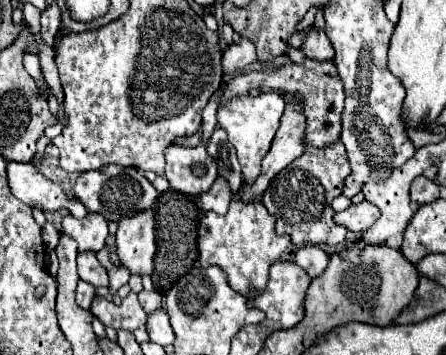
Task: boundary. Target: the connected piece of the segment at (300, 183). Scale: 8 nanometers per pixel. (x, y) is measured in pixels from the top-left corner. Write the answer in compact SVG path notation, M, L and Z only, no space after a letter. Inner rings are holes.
M338 141L332 147L306 147L304 155L282 169L268 185L262 203L276 217L276 233L290 235L294 245L338 245L346 239L346 227L332 221L332 201L342 193L344 180L350 175L350 165L344 145Z

